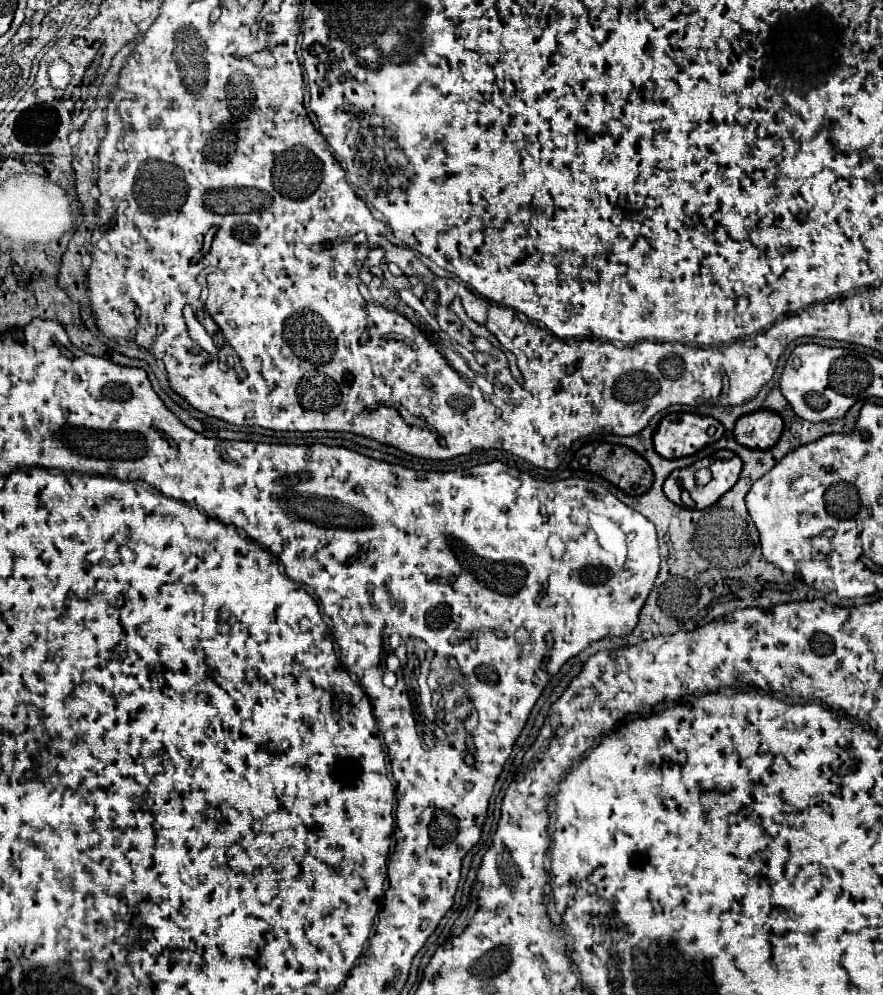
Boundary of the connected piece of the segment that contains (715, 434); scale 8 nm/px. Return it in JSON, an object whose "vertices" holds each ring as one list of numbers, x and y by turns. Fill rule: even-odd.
{"vertices":[[670,413,654,431,654,449,664,459,680,459,698,453,718,441,724,429,714,417,694,413]]}

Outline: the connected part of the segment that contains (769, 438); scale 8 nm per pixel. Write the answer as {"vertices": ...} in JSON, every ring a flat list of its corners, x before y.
{"vertices":[[760,409,736,421,734,439,748,449,770,449,776,445,782,429,784,421,778,413,770,409]]}

